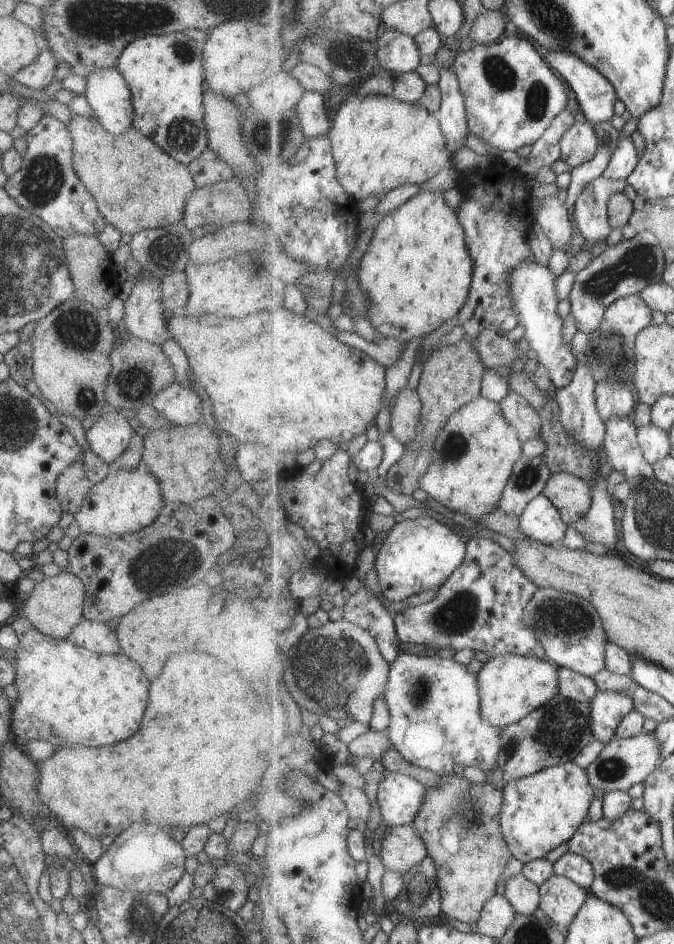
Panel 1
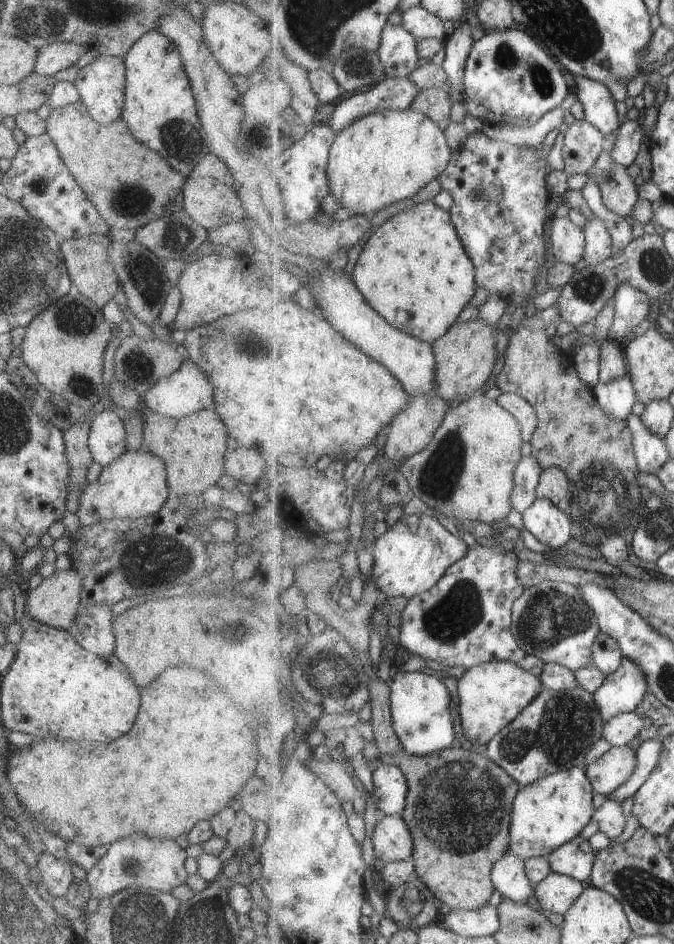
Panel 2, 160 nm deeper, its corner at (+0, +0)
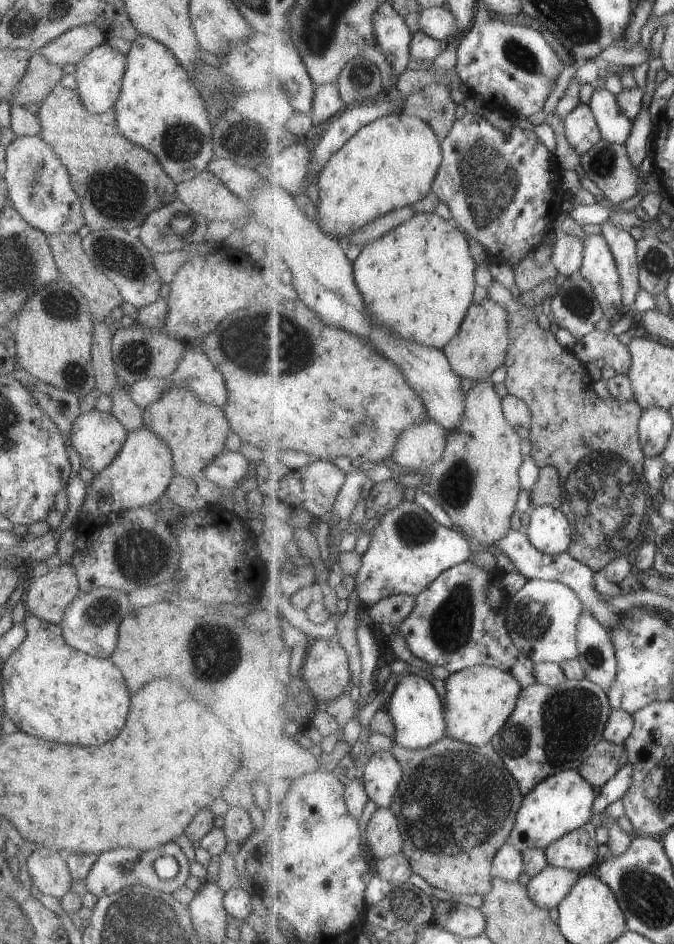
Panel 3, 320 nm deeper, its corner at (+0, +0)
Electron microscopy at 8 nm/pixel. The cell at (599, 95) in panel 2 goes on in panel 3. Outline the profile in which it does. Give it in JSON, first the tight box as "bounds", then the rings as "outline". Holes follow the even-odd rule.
{"bounds":[589,86,634,145],"outline":[[[593,86],[589,108],[593,110],[595,120],[602,133],[602,139],[609,143],[625,145],[634,126],[622,112],[617,95],[606,88]]]}

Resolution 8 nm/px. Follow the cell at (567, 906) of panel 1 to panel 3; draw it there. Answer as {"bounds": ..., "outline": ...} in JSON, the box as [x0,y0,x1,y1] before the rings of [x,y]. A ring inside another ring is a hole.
{"bounds":[528,865,581,909],"outline":[[[548,865],[540,875],[530,879],[528,891],[539,908],[559,909],[581,877],[581,872]]]}

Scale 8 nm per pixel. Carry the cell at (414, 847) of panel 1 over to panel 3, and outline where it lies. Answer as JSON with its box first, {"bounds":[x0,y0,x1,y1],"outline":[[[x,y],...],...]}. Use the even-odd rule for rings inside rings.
{"bounds":[366,807,405,861],"outline":[[[391,807],[376,809],[368,822],[366,838],[376,861],[402,852],[405,840]]]}

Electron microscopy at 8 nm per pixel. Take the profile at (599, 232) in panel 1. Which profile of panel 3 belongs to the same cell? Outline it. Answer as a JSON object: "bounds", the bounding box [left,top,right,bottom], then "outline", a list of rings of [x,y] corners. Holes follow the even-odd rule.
{"bounds":[580,234,622,309],"outline":[[[589,234],[584,240],[585,257],[580,273],[595,284],[595,294],[603,306],[619,306],[622,309],[621,275],[609,242],[600,234]]]}

